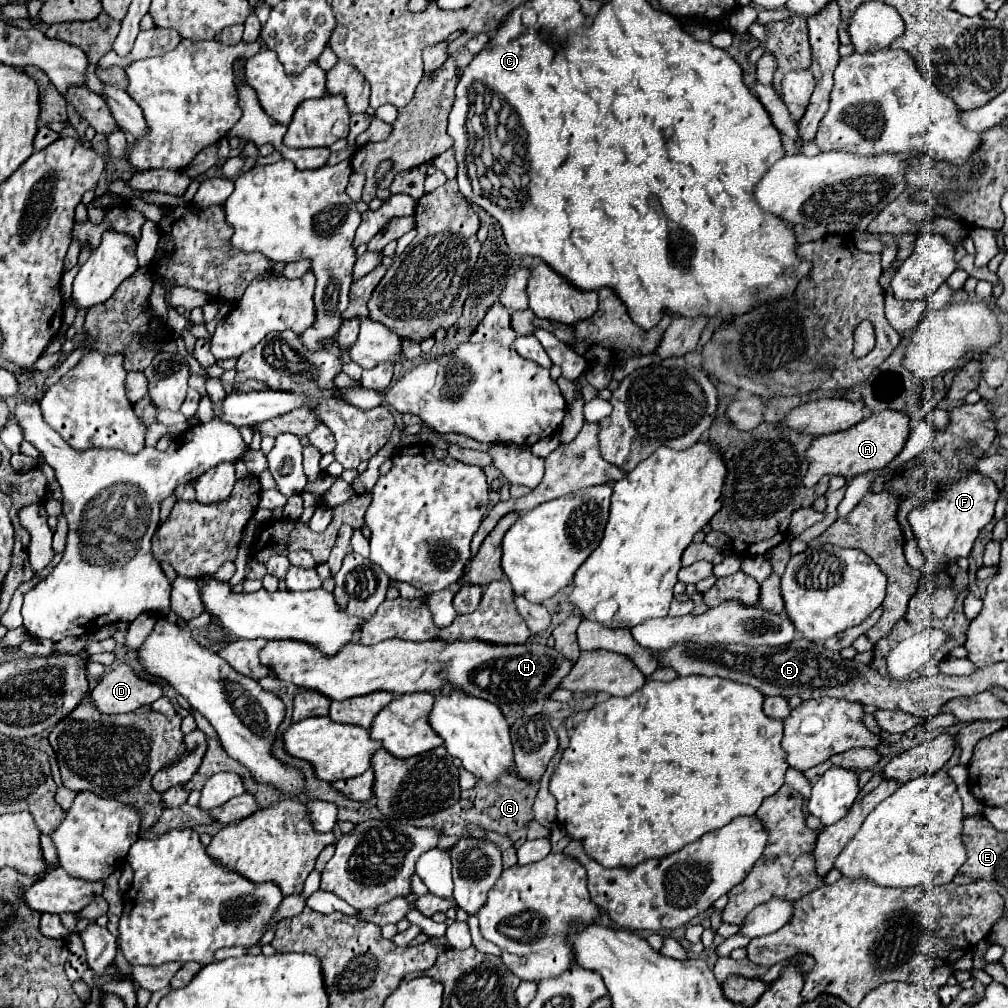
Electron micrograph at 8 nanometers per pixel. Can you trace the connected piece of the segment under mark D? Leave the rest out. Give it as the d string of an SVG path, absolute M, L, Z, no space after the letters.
M117 664L91 690L93 704L99 708L99 712L107 714L133 712L161 696L163 686L151 680L143 680L129 664Z

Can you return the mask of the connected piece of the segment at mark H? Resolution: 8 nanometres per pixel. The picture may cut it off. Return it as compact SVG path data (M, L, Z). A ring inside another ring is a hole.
M273 640L261 650L261 664L271 666L277 678L301 688L319 690L331 700L345 700L377 690L395 694L433 692L439 696L459 688L467 696L483 698L497 704L501 710L513 712L523 712L535 702L551 698L573 668L569 658L545 644L527 642L501 646L485 644L483 640L383 640L373 646L351 642L335 656L319 656L317 648L311 648L311 644L299 644L299 640Z

